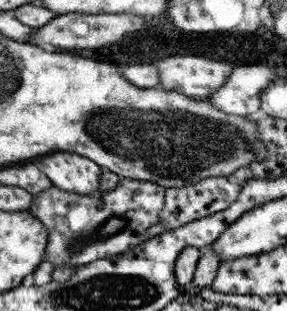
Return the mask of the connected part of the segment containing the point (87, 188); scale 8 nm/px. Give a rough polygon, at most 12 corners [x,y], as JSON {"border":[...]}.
{"border":[[74,153],[44,157],[54,187],[79,195],[98,191],[102,169]]}

